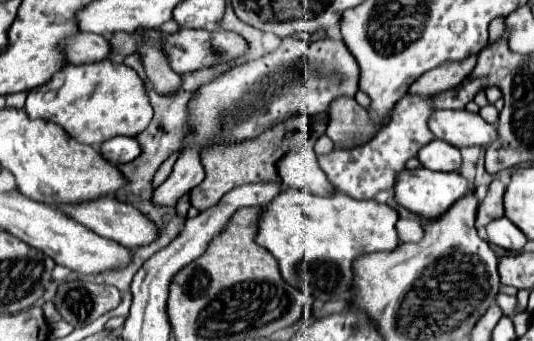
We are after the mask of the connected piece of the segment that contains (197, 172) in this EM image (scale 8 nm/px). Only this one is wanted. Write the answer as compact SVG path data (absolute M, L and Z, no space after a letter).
M186 146L180 158L176 160L168 180L154 190L152 202L156 206L174 208L178 200L192 188L196 188L202 180L204 180L204 168L200 164L200 152L194 146Z

